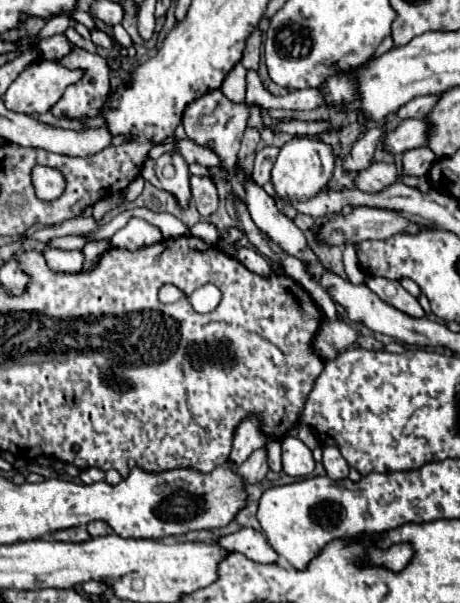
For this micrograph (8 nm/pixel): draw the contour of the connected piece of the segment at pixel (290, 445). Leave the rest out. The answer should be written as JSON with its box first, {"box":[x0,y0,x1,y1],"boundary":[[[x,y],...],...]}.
{"box":[283,437,315,477],"boundary":[[[285,437],[283,445],[283,471],[291,477],[307,477],[315,469],[311,449],[297,437]]]}

